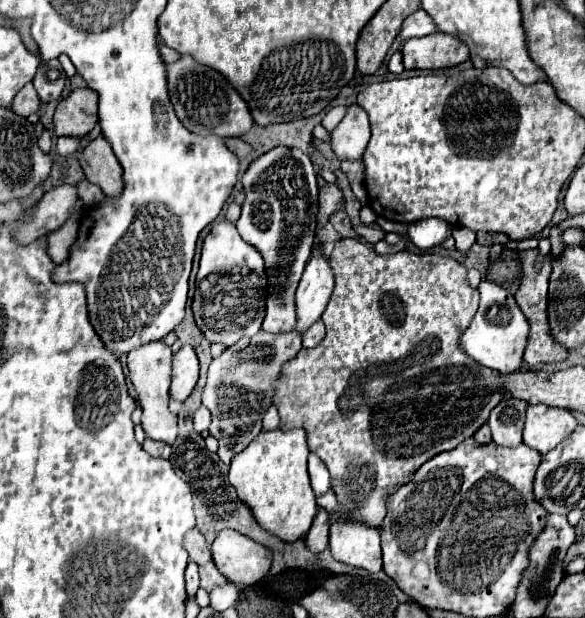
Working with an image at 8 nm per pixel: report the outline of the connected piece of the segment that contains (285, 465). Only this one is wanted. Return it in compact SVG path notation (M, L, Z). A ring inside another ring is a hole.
M261 431L247 449L243 449L233 461L229 471L229 483L235 487L237 497L251 509L253 517L263 529L275 533L281 541L299 541L309 533L309 527L317 515L315 493L307 475L307 433L295 431Z

